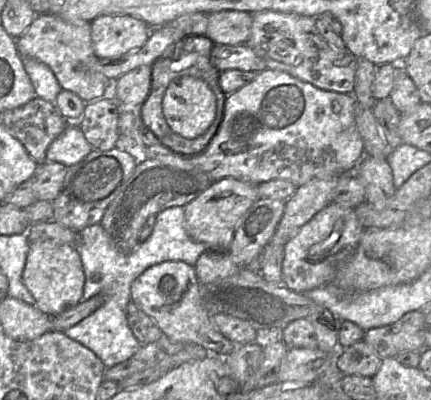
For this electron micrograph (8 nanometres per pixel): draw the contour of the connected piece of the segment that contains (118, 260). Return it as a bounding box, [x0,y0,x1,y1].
[64,206,208,368]

